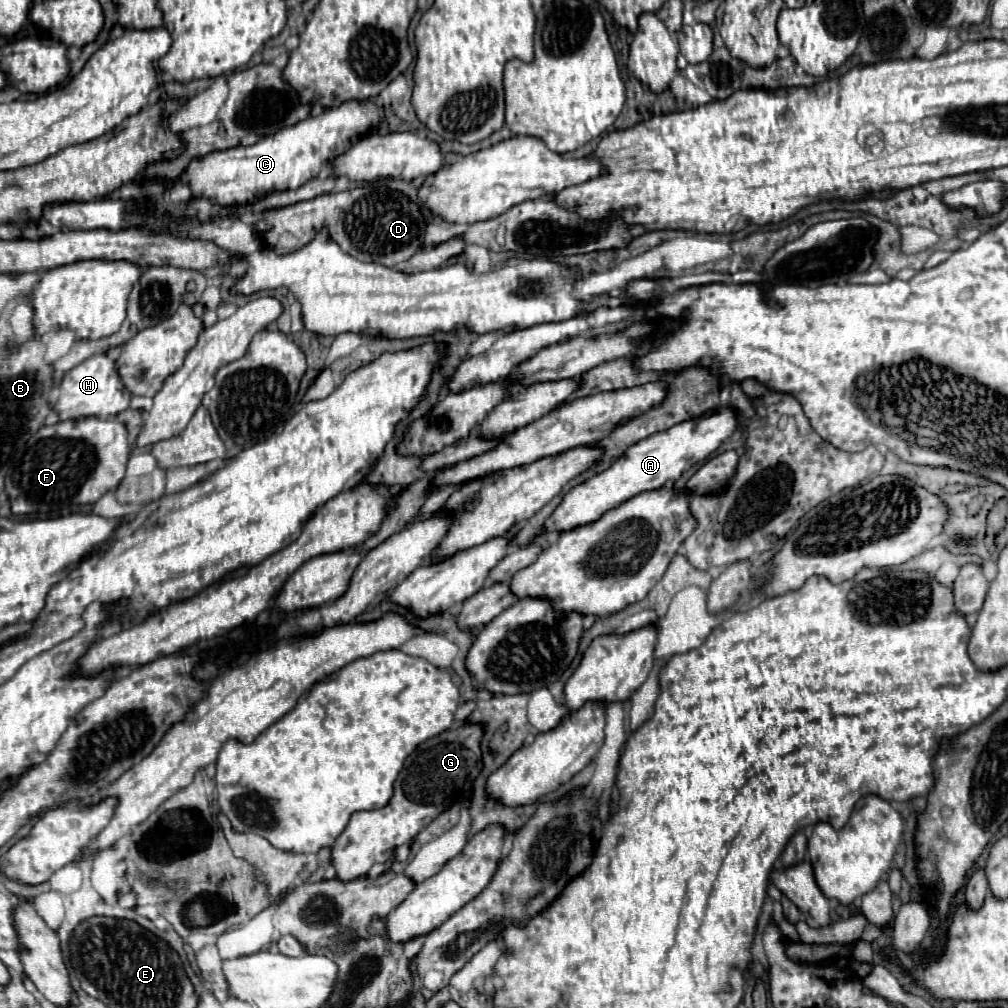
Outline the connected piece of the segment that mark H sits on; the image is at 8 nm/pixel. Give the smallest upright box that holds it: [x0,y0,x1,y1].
[53,355,131,421]

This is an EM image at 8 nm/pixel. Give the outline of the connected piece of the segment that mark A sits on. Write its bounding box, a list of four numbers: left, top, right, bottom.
[545,411,737,533]

